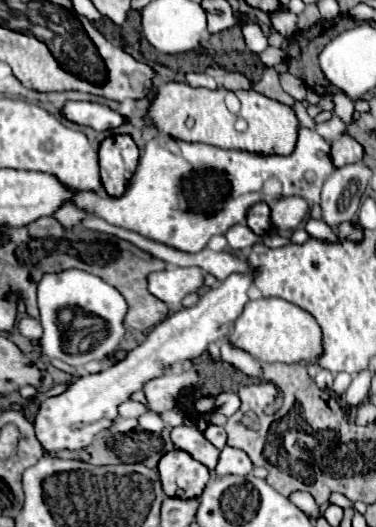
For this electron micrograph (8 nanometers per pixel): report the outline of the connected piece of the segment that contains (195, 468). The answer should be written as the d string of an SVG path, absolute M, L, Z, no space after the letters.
M180 449L166 453L160 459L158 469L164 493L178 499L196 499L210 479L208 469Z

